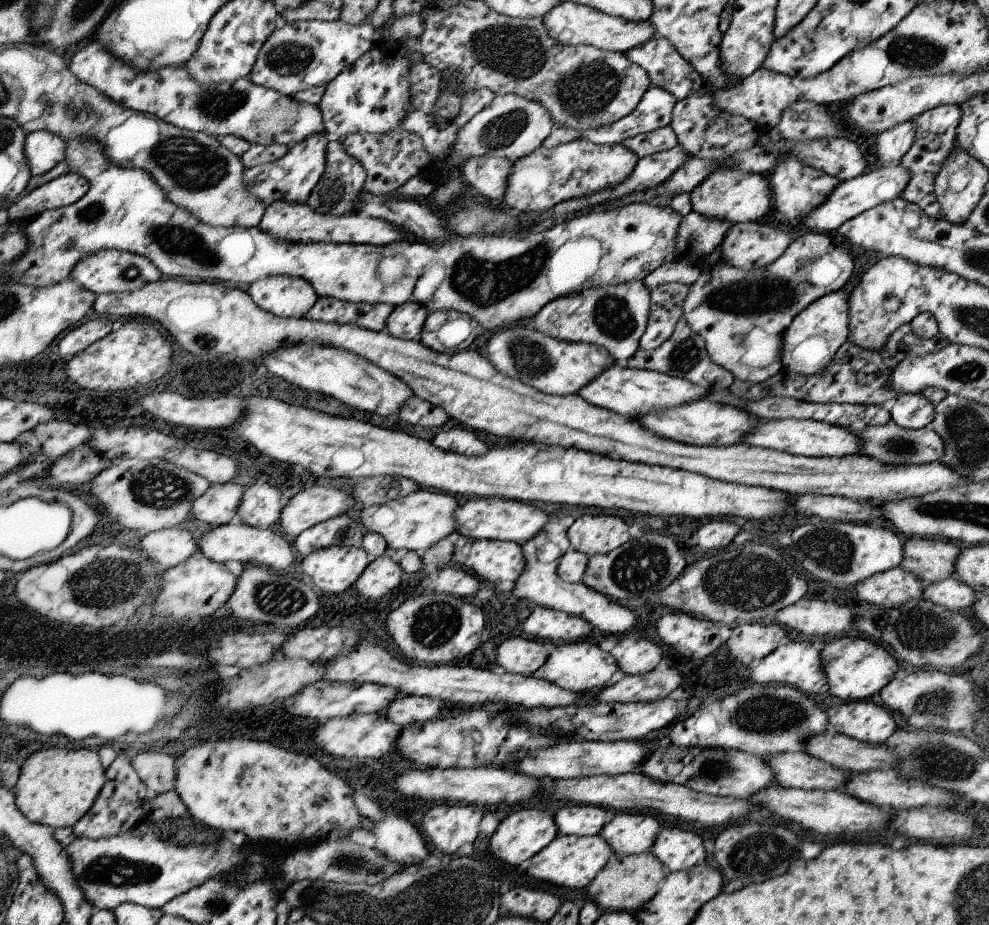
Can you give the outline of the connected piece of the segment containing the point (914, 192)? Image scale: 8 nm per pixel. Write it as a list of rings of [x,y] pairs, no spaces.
[[[937,106],[933,110],[919,114],[913,120],[915,122],[915,142],[905,152],[905,156],[899,160],[899,164],[911,172],[911,178],[905,186],[905,190],[901,192],[901,198],[911,202],[911,204],[917,204],[933,220],[941,218],[941,204],[937,202],[937,196],[935,196],[935,176],[937,176],[939,168],[943,166],[945,158],[955,148],[959,120],[961,120],[961,108],[959,106]]]

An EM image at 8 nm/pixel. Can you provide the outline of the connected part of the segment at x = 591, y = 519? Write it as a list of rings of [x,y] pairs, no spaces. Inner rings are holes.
[[[581,516],[569,526],[567,540],[573,550],[589,558],[605,556],[629,540],[627,528],[617,516]]]

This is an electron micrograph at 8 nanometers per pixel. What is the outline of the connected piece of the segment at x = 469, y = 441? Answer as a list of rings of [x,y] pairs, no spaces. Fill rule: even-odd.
[[[465,428],[443,430],[433,436],[431,444],[445,452],[455,452],[461,456],[483,456],[487,452],[485,442],[479,440],[471,430],[465,430]]]

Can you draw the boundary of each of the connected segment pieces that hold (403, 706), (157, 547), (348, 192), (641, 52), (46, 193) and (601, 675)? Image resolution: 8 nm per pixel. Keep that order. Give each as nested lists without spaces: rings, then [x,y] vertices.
[[[399,696],[379,714],[403,728],[407,724],[425,724],[427,720],[435,720],[441,708],[443,708],[443,702],[433,700],[433,698]]]
[[[177,526],[143,534],[143,538],[139,540],[139,546],[143,554],[149,556],[163,570],[185,562],[189,556],[195,556],[195,552],[199,550],[191,534]]]
[[[331,138],[327,142],[327,150],[325,150],[325,174],[313,186],[309,200],[307,200],[307,206],[313,212],[319,212],[323,216],[333,216],[333,218],[339,218],[339,216],[345,216],[345,214],[351,214],[351,212],[357,214],[355,202],[359,200],[359,196],[363,192],[365,178],[367,178],[367,170],[355,158],[345,154],[345,150],[343,150],[343,146],[337,138],[335,140]]]
[[[655,36],[647,44],[631,48],[625,54],[627,54],[627,58],[633,64],[641,66],[647,72],[647,76],[651,80],[651,88],[663,88],[663,90],[667,90],[669,94],[673,94],[677,98],[677,102],[683,100],[689,94],[693,94],[693,92],[701,92],[701,94],[711,94],[713,92],[713,88],[705,82],[705,78],[699,76],[699,72],[693,70],[693,66],[685,58],[681,58],[681,54],[665,38],[657,38]]]
[[[69,172],[65,176],[59,176],[41,188],[23,194],[15,204],[7,208],[9,222],[29,222],[31,218],[47,212],[47,210],[57,210],[65,208],[69,204],[75,204],[85,196],[89,190],[89,180],[83,178],[79,172]]]
[[[579,640],[577,644],[561,644],[557,648],[553,648],[553,652],[547,656],[545,664],[541,664],[541,668],[537,668],[531,674],[531,678],[547,680],[549,684],[555,684],[573,694],[591,694],[595,690],[605,688],[605,684],[609,682],[609,678],[615,670],[619,670],[619,666],[617,666],[615,658],[611,656],[611,652],[609,654],[601,652],[599,646]]]

